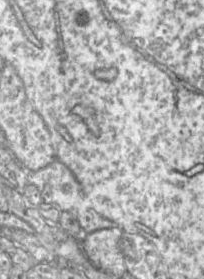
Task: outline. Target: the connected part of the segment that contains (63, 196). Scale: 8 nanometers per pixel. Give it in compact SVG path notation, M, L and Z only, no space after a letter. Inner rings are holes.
M58 160L38 171L27 171L27 182L37 187L44 202L76 217L82 234L118 226L96 211L74 173ZM46 184L51 185L51 193L44 193Z

